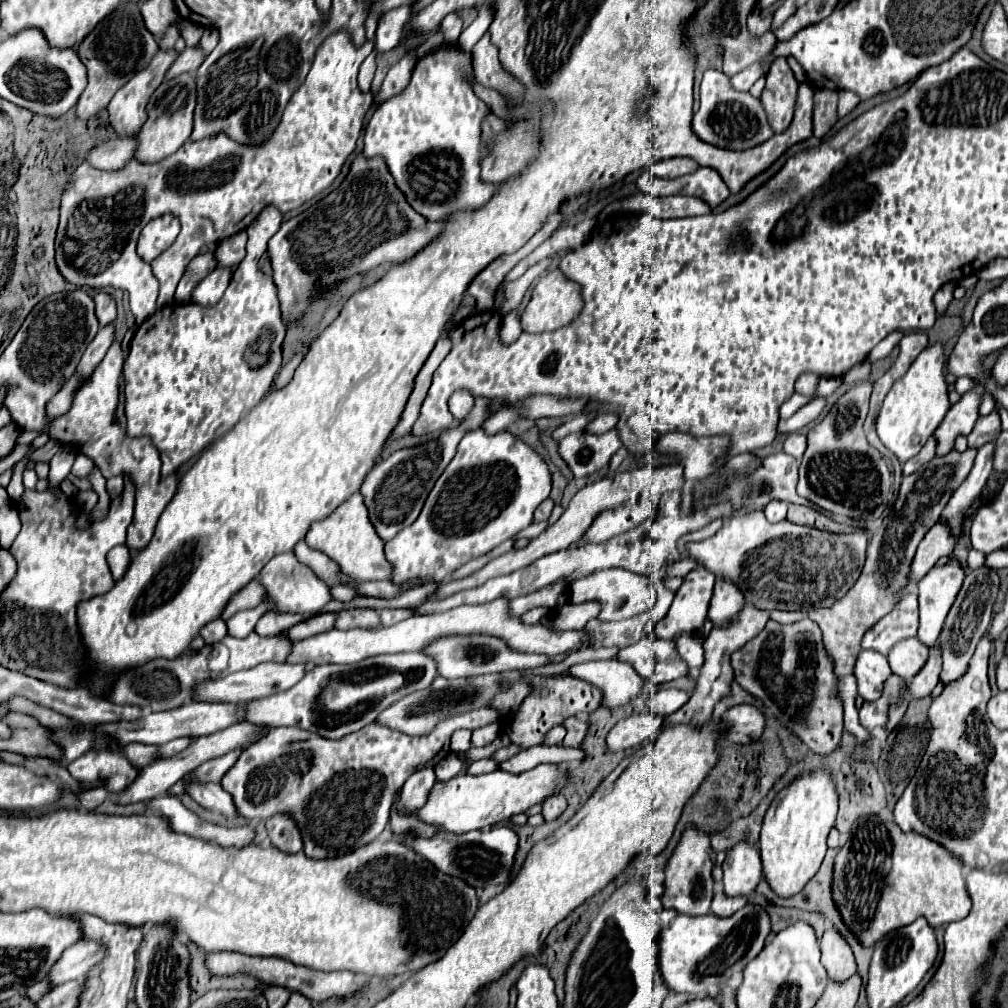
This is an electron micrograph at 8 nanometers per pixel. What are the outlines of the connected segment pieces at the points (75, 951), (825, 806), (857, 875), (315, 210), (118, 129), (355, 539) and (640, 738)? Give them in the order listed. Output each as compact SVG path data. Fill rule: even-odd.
M77 941L73 947L65 949L59 961L49 969L45 979L51 987L73 979L81 979L85 977L85 973L89 973L95 963L99 963L103 953L103 947L95 941Z
M817 769L801 775L773 799L761 829L759 853L763 877L779 897L797 895L819 871L827 851L827 835L837 815L837 793L827 771Z
M877 815L859 817L853 823L851 837L839 849L833 863L831 897L843 923L863 947L873 947L883 935L913 923L917 917L925 917L931 927L941 927L967 917L971 909L971 899L965 891L963 865L959 859L955 859L943 847L937 847L937 843L931 839L925 839L919 833L903 833L893 821L883 821Z
M359 155L351 165L349 175L335 191L331 191L325 199L321 199L301 215L285 221L269 241L269 257L273 263L273 279L279 291L277 295L283 321L299 321L315 301L321 301L329 293L335 293L345 281L359 273L365 273L381 263L407 261L429 241L433 241L439 235L441 227L443 223L427 221L413 209L409 209L409 203L405 203L405 197L401 195L401 191L397 191L383 159L365 159L363 155Z
M159 49L157 55L151 59L151 63L135 73L129 83L125 83L117 93L115 97L111 99L111 103L107 105L107 113L109 113L109 125L113 127L115 135L117 137L137 137L137 131L143 127L143 123L147 121L147 103L149 103L149 97L155 93L155 89L163 83L165 79L165 73L169 71L169 67L173 65L173 61L177 59L177 51L175 49Z
M353 493L329 517L315 521L309 533L305 535L305 541L311 549L319 549L329 559L333 559L341 567L341 571L351 579L357 579L357 581L391 579L391 569L383 555L383 541L377 539L377 533L373 531L361 493Z
M631 715L609 731L609 751L625 751L643 745L661 727L661 715Z

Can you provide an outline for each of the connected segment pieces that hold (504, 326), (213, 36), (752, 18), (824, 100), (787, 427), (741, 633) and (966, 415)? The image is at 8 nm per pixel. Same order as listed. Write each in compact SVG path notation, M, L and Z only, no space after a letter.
M513 311L513 313L505 315L503 321L501 321L501 335L499 335L499 341L501 341L503 345L509 345L509 343L517 341L519 335L521 335L521 323L519 323L519 319L517 319L517 313Z
M207 27L207 29L205 29L205 33L203 33L203 37L201 37L199 47L201 47L201 49L205 51L205 55L207 55L207 53L211 53L211 51L215 49L217 41L219 41L219 33L217 33L217 31L213 31L213 27Z
M753 9L747 17L747 29L751 35L763 35L765 31L769 31L769 19L761 19L759 9Z
M821 89L815 93L815 111L813 111L813 133L817 139L823 139L831 127L837 123L837 91Z
M813 399L811 403L807 403L805 407L801 407L791 419L787 419L787 421L779 419L779 423L777 423L777 433L779 433L779 435L783 435L783 433L789 435L789 433L793 433L793 431L803 429L805 425L809 425L809 423L821 413L823 405L825 405L825 399Z
M745 603L745 607L737 613L737 617L729 623L729 625L721 625L721 627L713 627L709 637L703 643L705 649L705 665L701 667L701 675L697 677L697 687L691 695L691 699L679 709L675 711L665 725L675 725L675 723L685 723L685 725L705 725L713 713L715 703L729 695L729 685L733 683L733 673L729 667L729 655L737 649L741 649L749 639L753 639L769 621L769 611L761 611L757 607L753 607L751 603Z
M977 383L973 391L965 393L961 397L961 401L949 409L949 415L945 415L945 419L941 421L941 427L937 427L937 431L933 433L933 437L937 441L935 457L949 455L953 451L955 439L959 435L967 437L971 433L971 429L979 417L977 403L981 401L983 393L985 393L985 387L981 387L981 383Z

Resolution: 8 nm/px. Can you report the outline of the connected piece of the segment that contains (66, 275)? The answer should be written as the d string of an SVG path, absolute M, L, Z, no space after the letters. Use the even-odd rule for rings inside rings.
M347 31L331 33L317 49L313 67L307 73L303 85L293 93L291 101L287 103L277 129L261 145L241 145L229 139L225 133L219 133L201 141L187 141L177 153L155 165L133 161L121 171L101 171L91 167L89 163L79 165L71 175L67 191L63 193L61 223L55 239L55 263L63 279L77 287L103 289L109 285L113 289L129 291L129 307L139 325L149 315L153 315L155 303L157 307L173 303L173 293L185 273L185 267L203 249L203 245L221 243L223 239L247 229L267 205L275 205L281 213L287 213L331 187L335 177L341 173L343 163L353 153L357 137L361 135L363 119L371 107L371 93L361 93L361 89L357 87L359 65L371 51L371 41L367 41L363 47L355 47ZM159 213L177 215L181 221L181 233L171 249L161 253L149 265L137 255L135 245L141 229Z

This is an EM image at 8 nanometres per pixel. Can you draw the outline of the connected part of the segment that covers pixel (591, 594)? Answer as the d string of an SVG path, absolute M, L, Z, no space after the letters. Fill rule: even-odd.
M597 571L597 575L589 575L589 579L579 579L577 583L571 583L569 601L571 603L587 603L587 601L599 601L601 611L597 615L599 621L621 621L625 617L633 617L645 611L645 591L649 587L649 579L643 575L633 575L631 571Z

